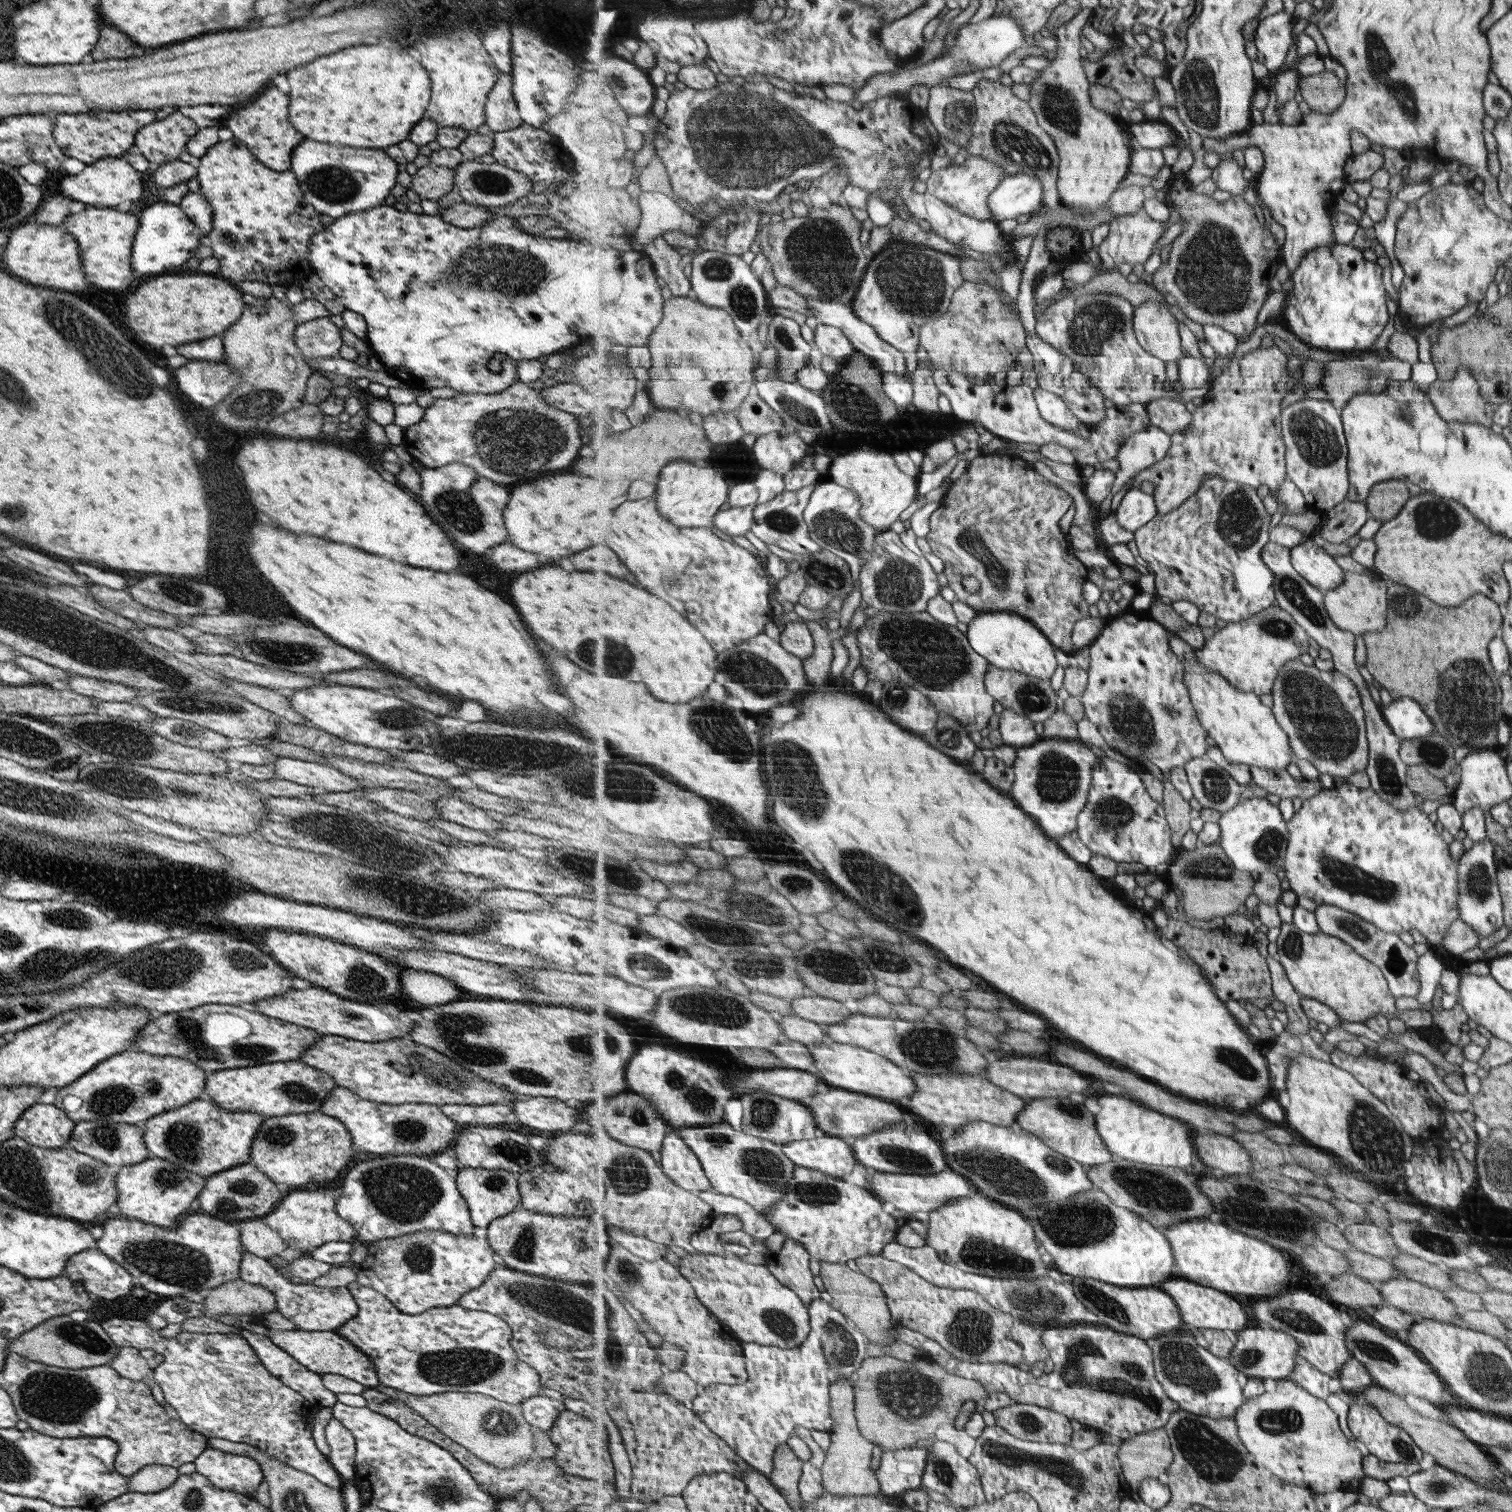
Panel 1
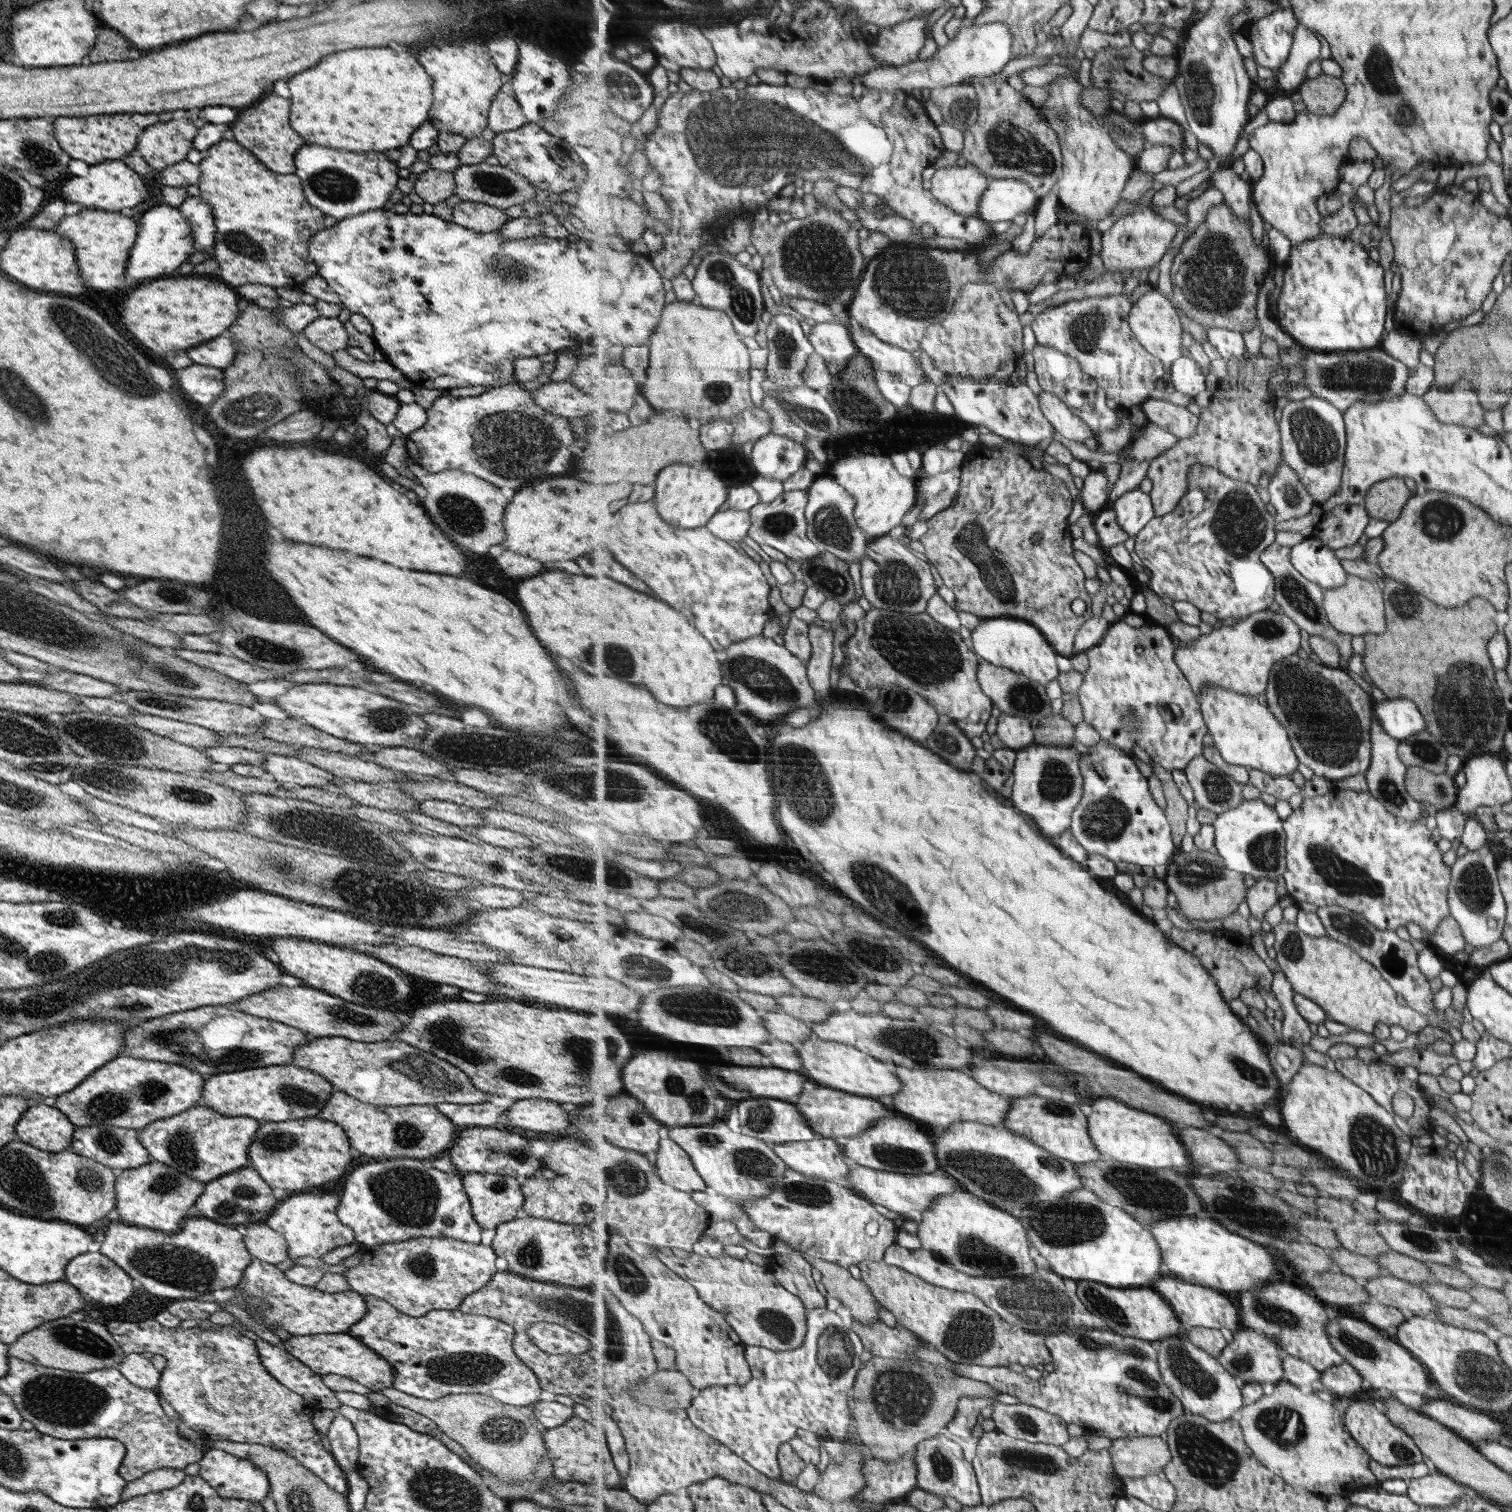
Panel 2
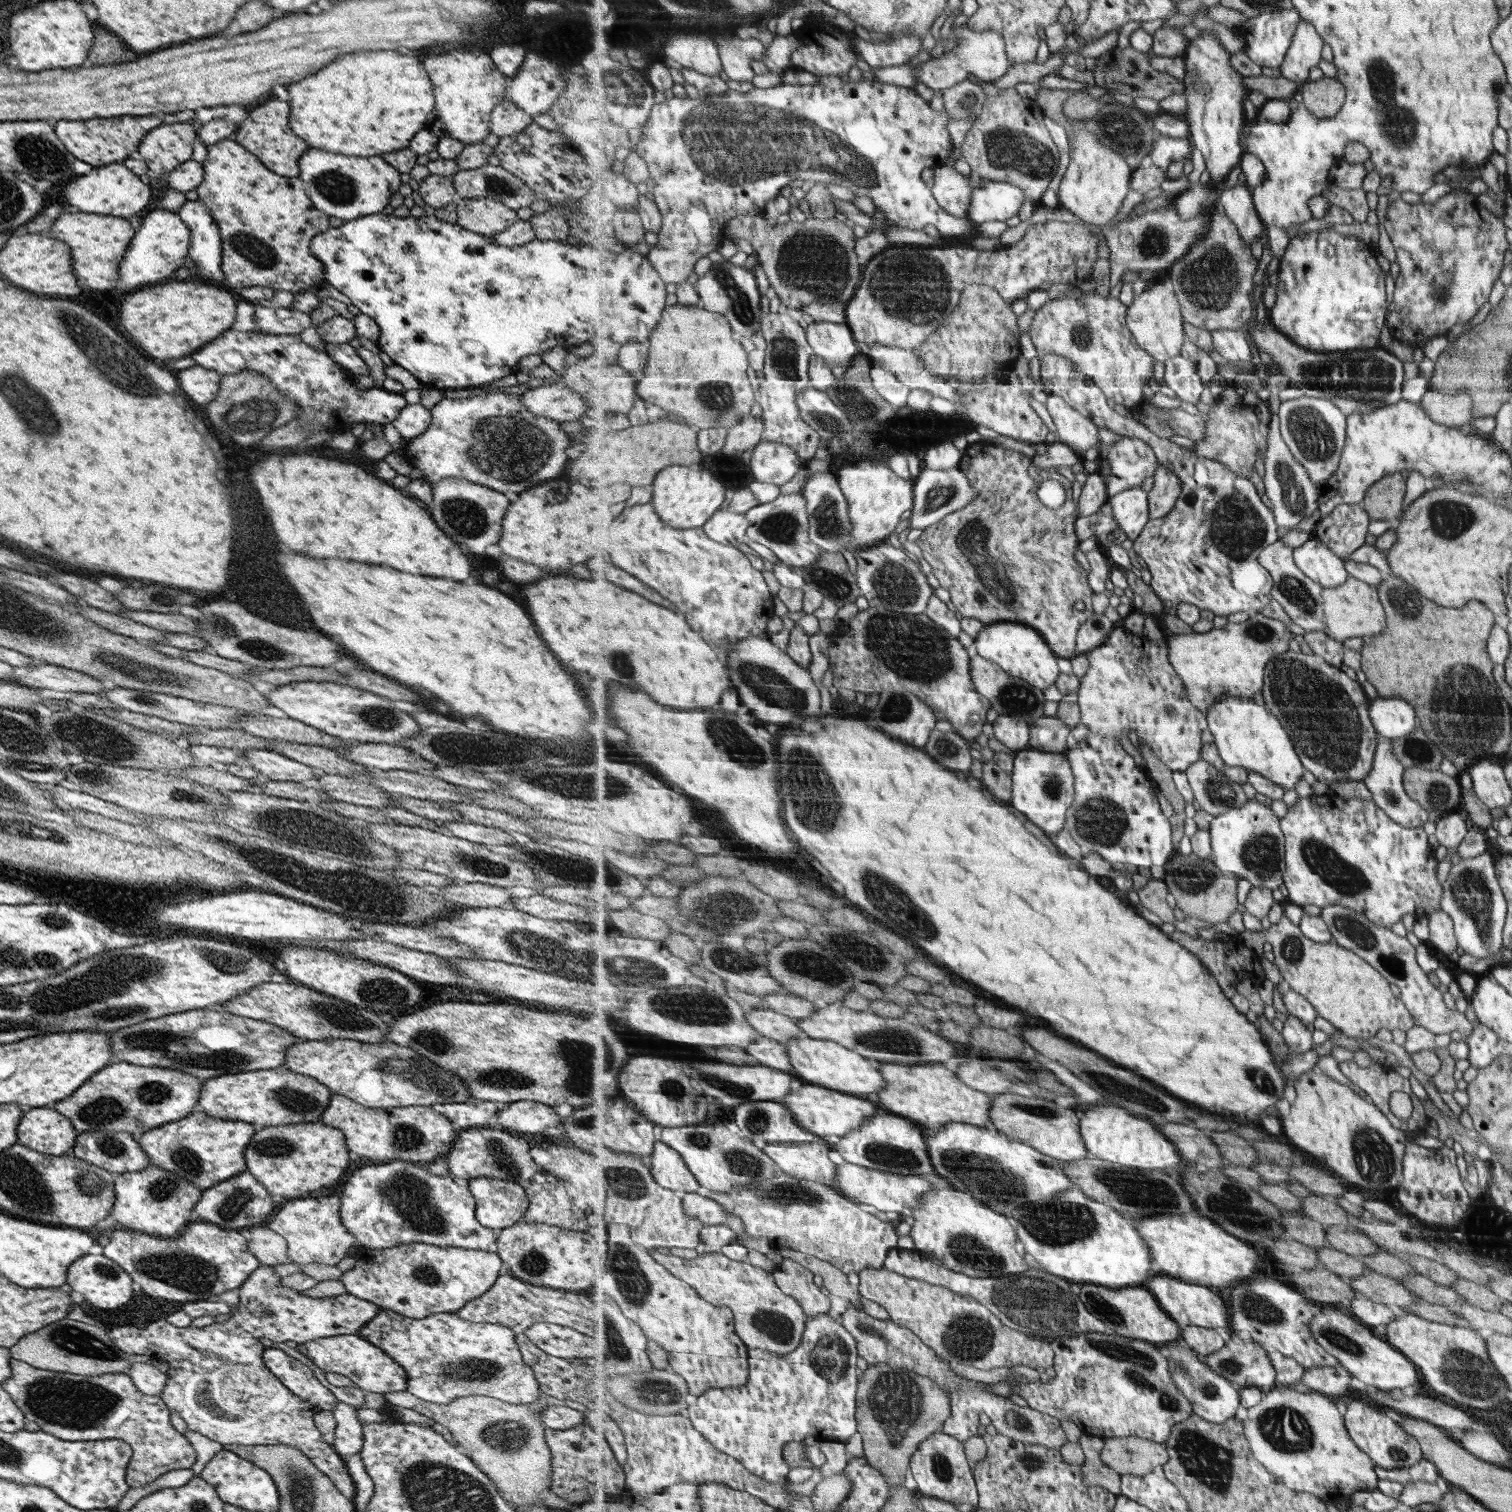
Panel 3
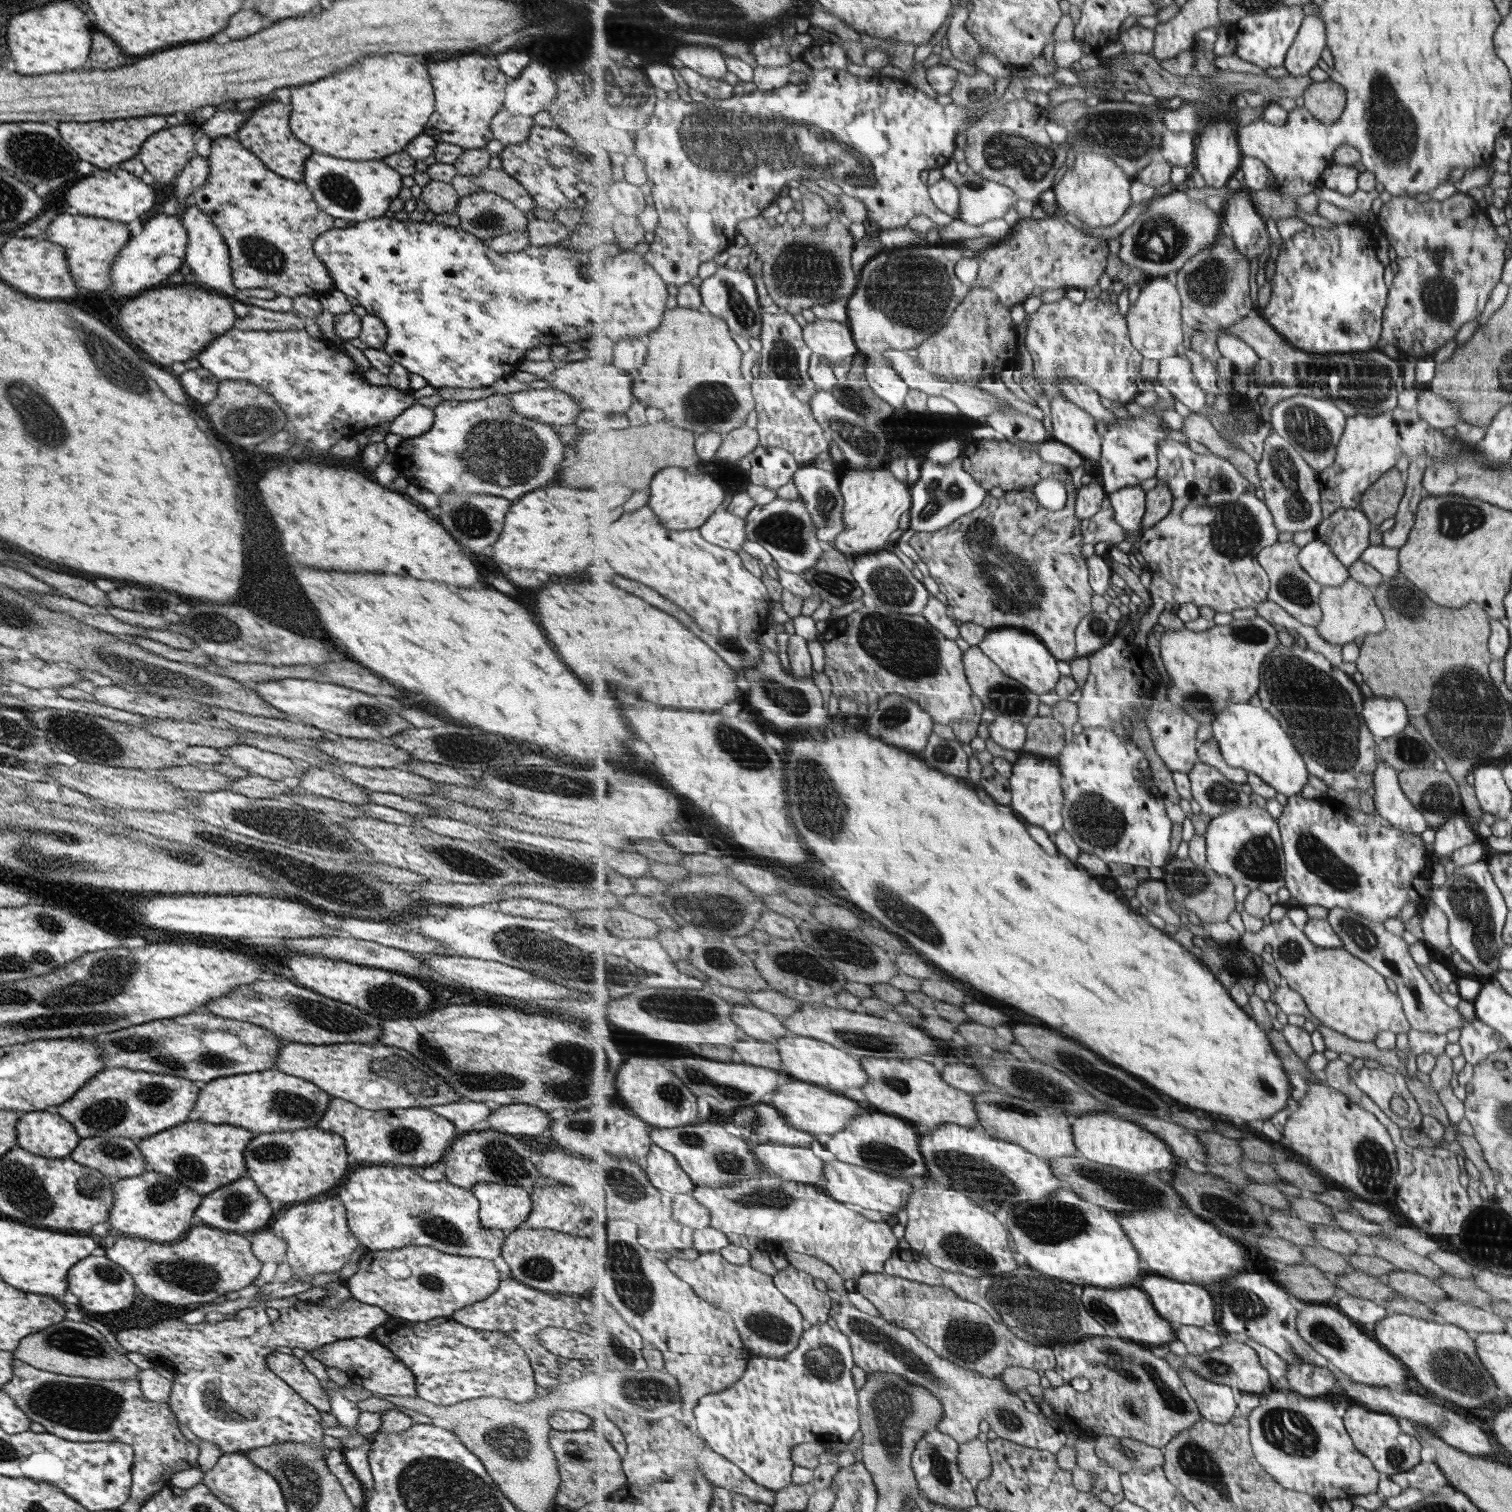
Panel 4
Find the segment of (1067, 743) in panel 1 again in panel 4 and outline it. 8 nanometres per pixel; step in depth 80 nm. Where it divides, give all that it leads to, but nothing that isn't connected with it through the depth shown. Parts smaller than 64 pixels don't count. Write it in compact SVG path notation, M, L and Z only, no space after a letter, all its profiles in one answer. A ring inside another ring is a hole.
M1021 752L1010 776L1012 788L1012 808L1031 825L1044 829L1049 836L1064 830L1065 816L1063 806L1066 804L1063 794L1064 774L1058 758Z

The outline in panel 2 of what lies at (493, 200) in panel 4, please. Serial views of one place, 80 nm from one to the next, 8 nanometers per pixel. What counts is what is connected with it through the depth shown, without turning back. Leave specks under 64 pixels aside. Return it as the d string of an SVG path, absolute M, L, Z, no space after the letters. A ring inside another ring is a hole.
M459 201L451 210L451 222L467 230L488 233L499 230L507 220L504 209L482 202Z

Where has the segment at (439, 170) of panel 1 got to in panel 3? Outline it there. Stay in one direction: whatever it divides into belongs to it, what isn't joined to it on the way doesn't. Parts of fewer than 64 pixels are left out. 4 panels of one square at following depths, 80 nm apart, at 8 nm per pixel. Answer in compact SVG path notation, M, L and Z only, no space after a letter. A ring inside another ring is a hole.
M428 175L418 182L416 192L427 204L434 209L441 208L452 201L456 201L456 194L451 176Z

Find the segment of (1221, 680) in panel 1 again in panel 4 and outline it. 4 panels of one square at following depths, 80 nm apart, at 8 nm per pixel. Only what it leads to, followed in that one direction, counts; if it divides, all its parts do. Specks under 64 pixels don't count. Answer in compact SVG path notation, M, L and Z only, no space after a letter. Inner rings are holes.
M1235 703L1227 706L1211 722L1213 737L1220 744L1222 755L1227 764L1245 769L1248 773L1258 774L1269 786L1289 799L1301 794L1309 782L1311 773L1295 746L1294 739L1287 734L1282 723L1262 704L1253 706L1250 703Z

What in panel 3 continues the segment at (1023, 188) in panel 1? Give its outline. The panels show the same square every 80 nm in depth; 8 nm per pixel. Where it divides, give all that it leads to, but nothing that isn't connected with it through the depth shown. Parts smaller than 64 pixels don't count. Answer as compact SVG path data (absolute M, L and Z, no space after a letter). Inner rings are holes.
M983 180L975 186L968 218L976 224L999 220L1007 222L1019 216L1021 206L1029 200L1025 191L1008 182Z

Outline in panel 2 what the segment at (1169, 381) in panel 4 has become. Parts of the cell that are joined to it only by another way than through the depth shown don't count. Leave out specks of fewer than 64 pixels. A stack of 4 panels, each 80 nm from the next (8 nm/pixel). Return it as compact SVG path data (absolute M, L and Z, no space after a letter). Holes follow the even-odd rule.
M1182 356L1173 364L1173 384L1177 391L1193 396L1205 390L1205 374L1196 360Z

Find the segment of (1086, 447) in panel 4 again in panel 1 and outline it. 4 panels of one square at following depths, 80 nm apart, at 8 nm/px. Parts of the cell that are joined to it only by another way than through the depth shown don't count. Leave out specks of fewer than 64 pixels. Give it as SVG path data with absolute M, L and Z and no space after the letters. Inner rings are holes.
M1041 387L1034 390L1034 395L1040 413L1047 422L1075 434L1079 432L1079 422L1081 420L1070 409L1064 398Z

